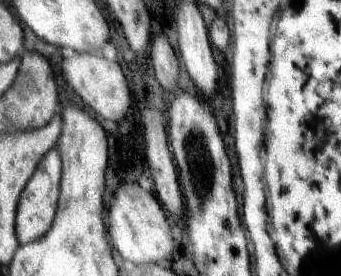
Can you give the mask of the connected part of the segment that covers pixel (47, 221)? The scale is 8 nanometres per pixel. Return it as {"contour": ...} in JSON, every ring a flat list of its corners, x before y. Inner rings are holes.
{"contour":[[56,147,50,149,36,166,32,177,20,194,16,208,16,237,19,243,28,244,42,239,54,221,59,200,62,161]]}

